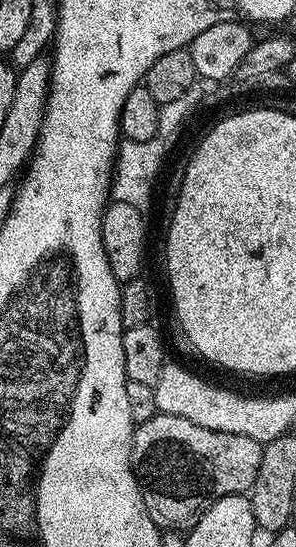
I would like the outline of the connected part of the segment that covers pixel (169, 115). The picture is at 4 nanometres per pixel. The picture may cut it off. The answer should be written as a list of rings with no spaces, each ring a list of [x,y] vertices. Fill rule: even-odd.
[[[198,78],[184,96],[174,99],[159,108],[156,136],[150,140],[145,140],[144,143],[123,140],[119,144],[118,153],[115,157],[114,173],[110,183],[111,200],[131,204],[132,207],[136,207],[140,211],[149,210],[154,185],[164,161],[177,145],[184,129],[193,119],[196,108],[201,105],[209,91],[208,83],[202,78]]]

